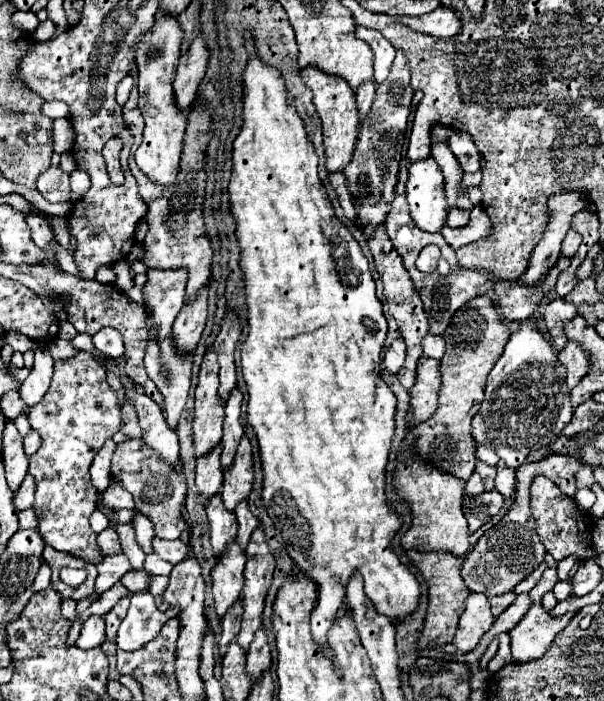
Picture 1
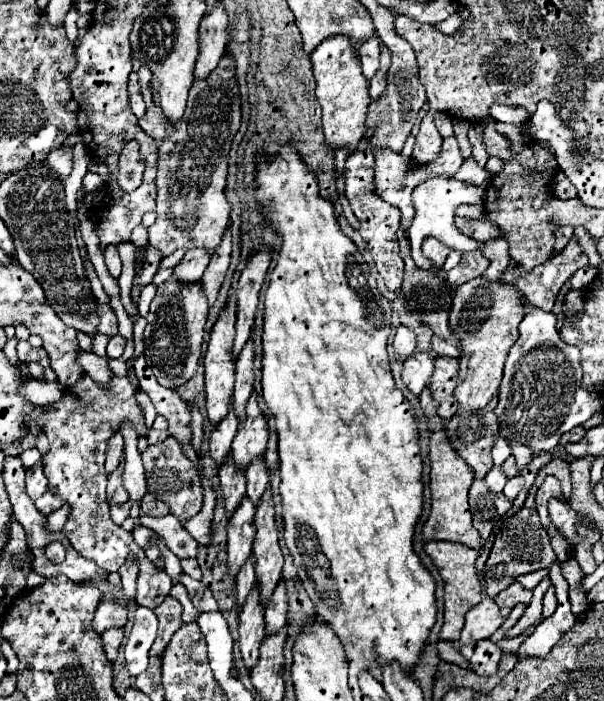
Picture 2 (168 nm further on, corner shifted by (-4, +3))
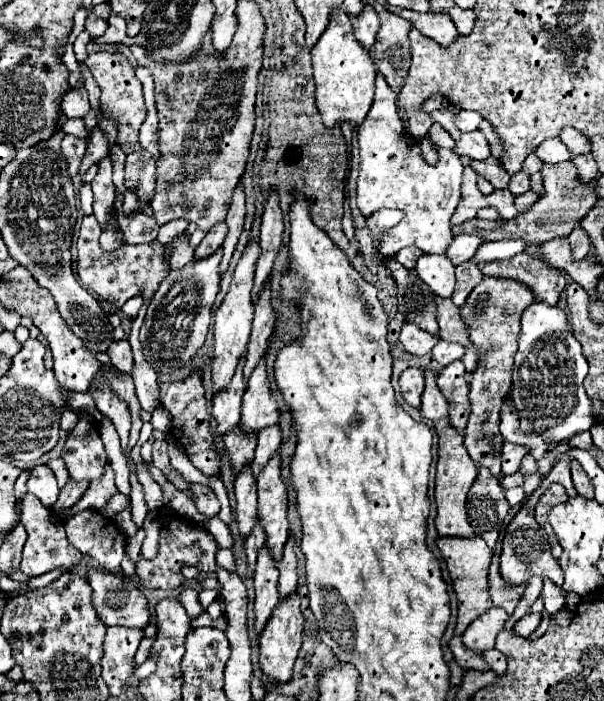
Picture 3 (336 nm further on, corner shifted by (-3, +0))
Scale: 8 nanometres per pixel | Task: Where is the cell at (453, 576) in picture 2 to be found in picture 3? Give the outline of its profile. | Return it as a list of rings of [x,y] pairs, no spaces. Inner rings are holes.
[[[475,534],[473,538],[459,538],[459,536],[441,536],[437,540],[437,548],[441,550],[443,558],[447,560],[447,568],[453,580],[453,588],[459,598],[459,616],[457,616],[457,628],[455,634],[461,636],[465,628],[483,612],[491,608],[491,594],[489,594],[489,564],[493,558],[493,550],[485,546],[485,540]]]

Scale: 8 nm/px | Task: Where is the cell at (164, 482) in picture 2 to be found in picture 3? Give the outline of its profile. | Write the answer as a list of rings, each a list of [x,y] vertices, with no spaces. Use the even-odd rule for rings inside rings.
[[[191,484],[191,490],[195,492],[195,506],[201,514],[205,514],[205,516],[217,516],[219,514],[221,504],[209,486]]]

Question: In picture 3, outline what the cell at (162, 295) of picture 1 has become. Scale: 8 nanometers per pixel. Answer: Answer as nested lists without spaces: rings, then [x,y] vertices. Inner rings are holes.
[[[219,222],[217,226],[213,226],[213,230],[207,232],[207,236],[203,238],[203,242],[197,246],[195,250],[195,258],[207,258],[209,254],[215,254],[217,248],[221,246],[221,242],[225,240],[225,234],[227,234],[227,226],[225,222]]]

